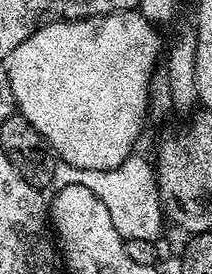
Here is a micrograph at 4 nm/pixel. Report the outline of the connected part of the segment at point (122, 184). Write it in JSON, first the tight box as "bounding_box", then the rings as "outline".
{"bounding_box":[54,152,164,242],"outline":[[[141,152],[130,154],[120,167],[96,171],[84,167],[72,167],[65,163],[54,166],[55,190],[63,189],[69,185],[76,187],[88,187],[104,207],[108,207],[108,215],[112,215],[112,227],[116,227],[118,234],[125,240],[146,239],[154,242],[163,236],[162,221],[164,222],[164,210],[162,200],[158,195],[158,175],[155,166],[146,157],[141,157]]]}

